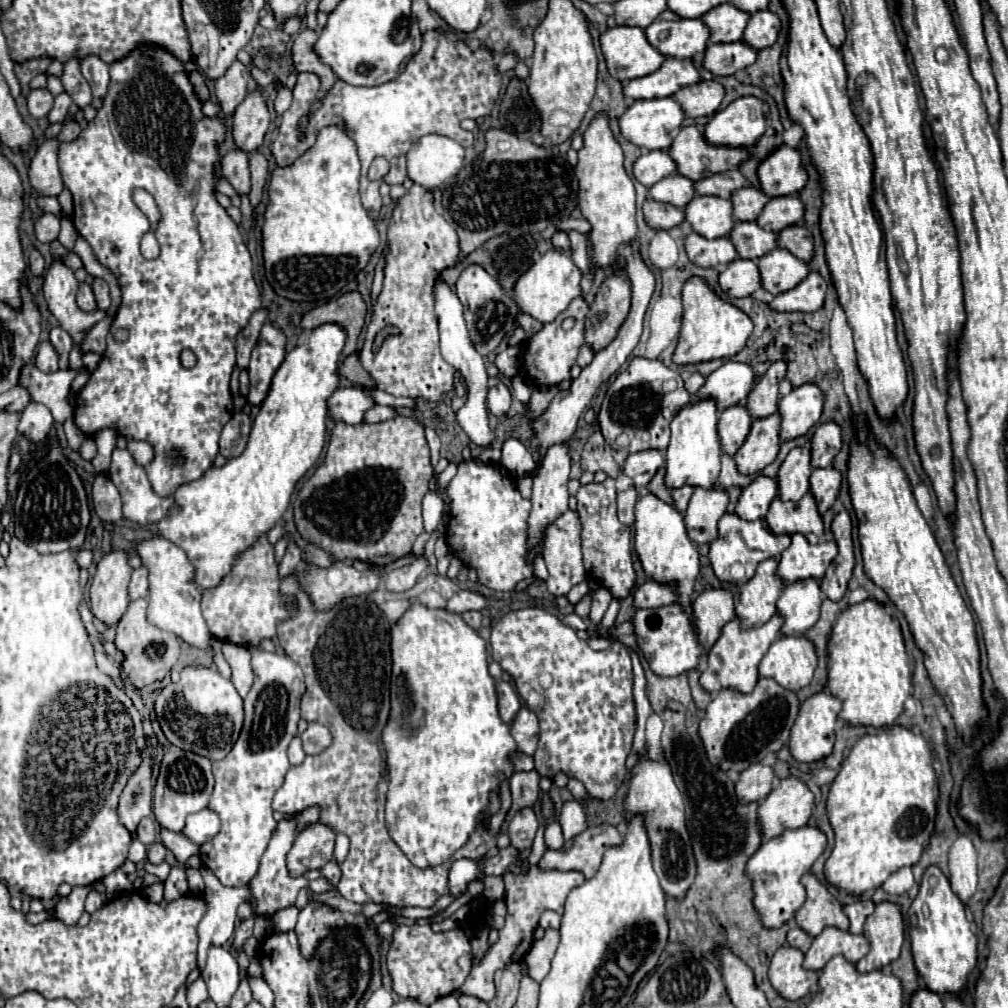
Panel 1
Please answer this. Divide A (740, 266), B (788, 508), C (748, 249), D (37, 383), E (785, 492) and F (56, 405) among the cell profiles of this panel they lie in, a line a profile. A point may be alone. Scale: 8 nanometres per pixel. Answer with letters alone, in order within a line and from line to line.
A
B
C
D F
E

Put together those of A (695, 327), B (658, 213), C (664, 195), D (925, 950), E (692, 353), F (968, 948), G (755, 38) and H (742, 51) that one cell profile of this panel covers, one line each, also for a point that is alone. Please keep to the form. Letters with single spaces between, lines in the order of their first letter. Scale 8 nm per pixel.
A E
B
C
D F
G
H

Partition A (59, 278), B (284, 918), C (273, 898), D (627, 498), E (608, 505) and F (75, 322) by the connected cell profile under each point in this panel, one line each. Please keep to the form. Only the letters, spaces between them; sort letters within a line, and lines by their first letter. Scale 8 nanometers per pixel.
A F
B
C
D
E

